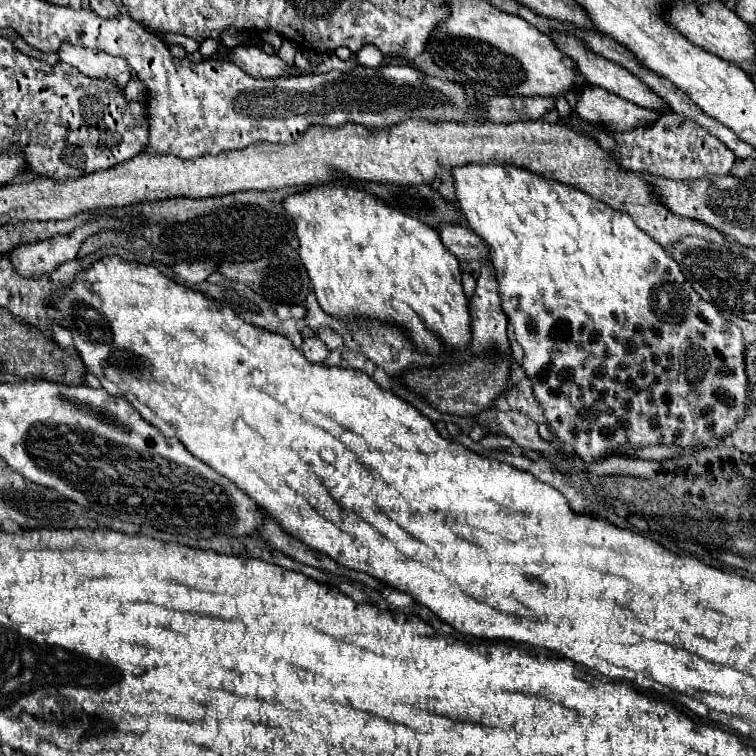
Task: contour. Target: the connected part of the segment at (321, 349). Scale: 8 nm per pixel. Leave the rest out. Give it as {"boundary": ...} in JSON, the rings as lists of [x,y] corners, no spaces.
{"boundary":[[[310,337],[310,339],[304,339],[300,351],[304,353],[304,357],[312,363],[322,363],[328,355],[328,347],[318,339],[318,337]]]}

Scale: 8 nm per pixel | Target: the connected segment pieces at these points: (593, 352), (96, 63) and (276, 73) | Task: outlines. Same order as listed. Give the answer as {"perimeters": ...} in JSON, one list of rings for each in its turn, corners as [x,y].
{"perimeters":[[[[470,163],[464,167],[454,167],[454,189],[456,189],[456,203],[460,211],[466,215],[470,229],[486,239],[492,251],[492,265],[496,269],[498,289],[504,313],[512,325],[514,337],[524,349],[522,367],[528,379],[534,385],[534,395],[540,407],[544,409],[554,435],[572,449],[584,463],[592,463],[596,459],[606,457],[616,447],[636,447],[636,445],[714,445],[716,439],[724,441],[730,437],[732,425],[744,415],[748,407],[746,389],[748,379],[744,373],[744,337],[742,331],[726,321],[720,311],[704,301],[692,285],[684,279],[678,263],[658,245],[654,243],[644,231],[640,231],[634,221],[622,213],[604,205],[584,191],[576,187],[564,187],[562,183],[548,183],[546,179],[536,179],[536,175],[528,175],[528,171],[520,171],[520,167],[512,167],[512,163]]],[[[64,43],[64,47],[60,47],[58,57],[60,61],[76,67],[86,77],[96,77],[96,79],[106,77],[122,87],[130,79],[130,67],[126,59],[118,59],[106,53],[94,53],[86,47],[76,47],[70,43]]],[[[234,47],[228,61],[252,77],[282,77],[288,71],[278,55],[266,55],[258,47]]]]}

